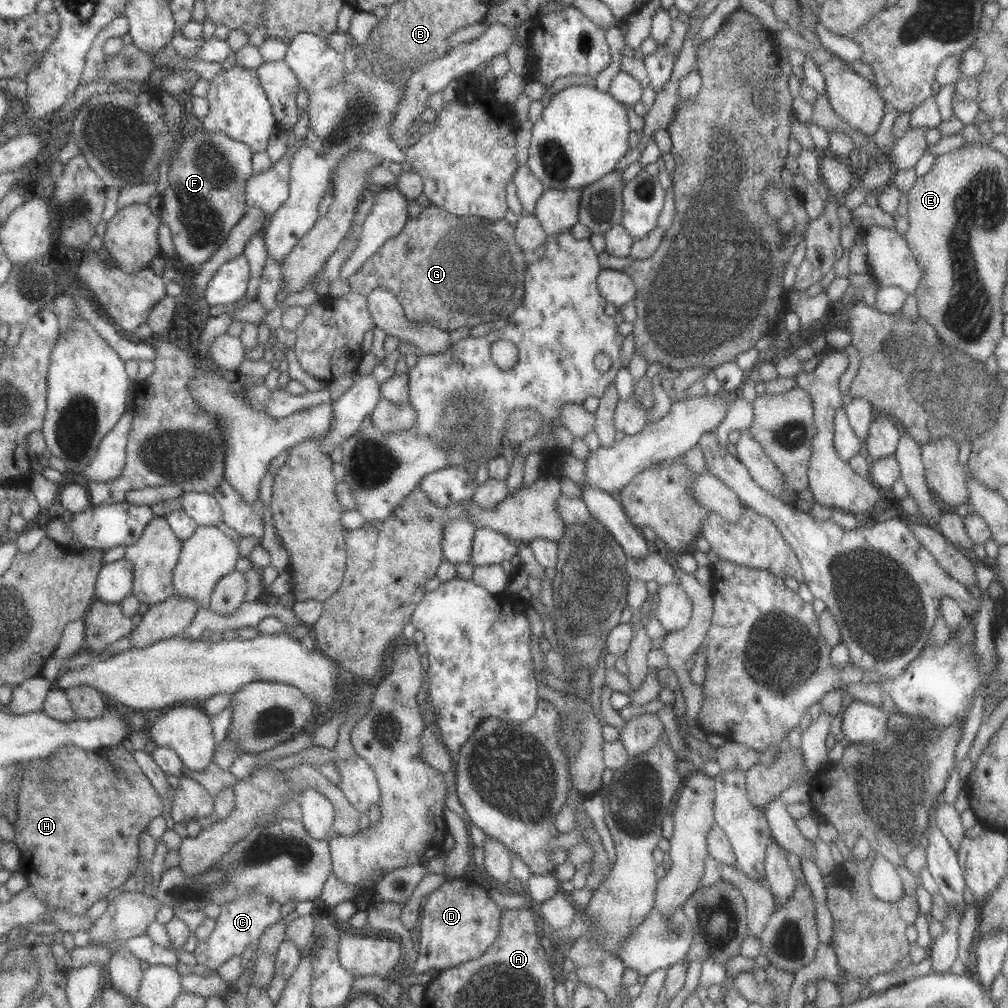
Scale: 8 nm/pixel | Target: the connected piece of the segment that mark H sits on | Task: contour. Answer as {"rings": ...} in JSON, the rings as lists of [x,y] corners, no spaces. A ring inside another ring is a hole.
{"rings":[[[68,745],[61,748],[61,751],[54,754],[49,762],[43,759],[31,761],[25,771],[25,779],[23,787],[19,792],[17,819],[14,823],[16,841],[23,854],[21,866],[16,870],[18,873],[25,874],[31,882],[34,892],[49,906],[57,907],[57,910],[68,910],[70,914],[84,915],[88,914],[88,910],[98,902],[98,900],[106,899],[106,896],[114,890],[120,890],[120,886],[124,886],[140,868],[140,844],[142,844],[142,834],[150,829],[151,823],[156,818],[163,816],[167,806],[163,796],[155,784],[148,778],[145,770],[138,764],[135,754],[128,751],[126,747],[108,747],[106,750],[98,750],[97,752],[88,752],[76,745]],[[47,780],[55,780],[59,784],[59,793],[53,793],[47,787]]]}

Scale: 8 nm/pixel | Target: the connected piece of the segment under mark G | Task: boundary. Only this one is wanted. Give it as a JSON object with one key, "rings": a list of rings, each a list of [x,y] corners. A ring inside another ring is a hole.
{"rings":[[[431,204],[428,208],[424,209],[417,219],[411,219],[403,230],[403,236],[397,236],[390,239],[381,250],[369,262],[366,262],[358,274],[349,278],[350,285],[353,290],[361,291],[362,294],[369,297],[377,288],[387,288],[393,291],[401,299],[402,304],[405,306],[407,317],[414,322],[421,324],[428,323],[434,317],[446,318],[448,317],[448,330],[458,330],[458,328],[472,328],[478,324],[492,322],[492,320],[506,319],[516,310],[522,302],[525,301],[525,278],[527,264],[529,264],[532,255],[526,251],[521,250],[517,245],[515,225],[511,225],[505,219],[491,221],[477,216],[461,217],[452,214],[450,211],[444,210],[442,207]]]}

